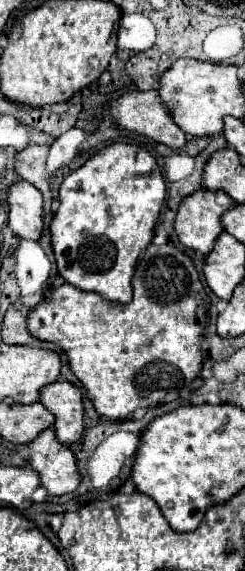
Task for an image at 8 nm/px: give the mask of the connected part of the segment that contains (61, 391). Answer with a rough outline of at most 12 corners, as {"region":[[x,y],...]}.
{"region":[[57,380],[41,392],[61,444],[85,432],[81,390]]}

